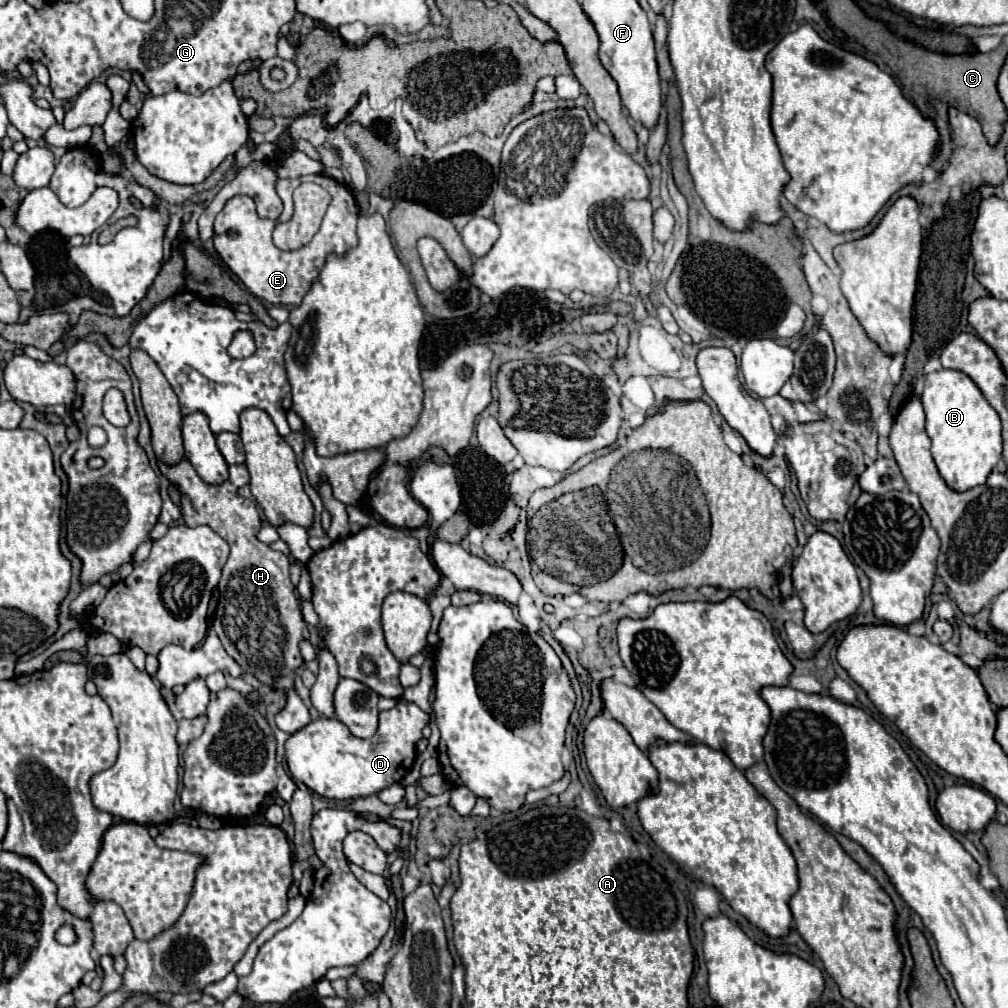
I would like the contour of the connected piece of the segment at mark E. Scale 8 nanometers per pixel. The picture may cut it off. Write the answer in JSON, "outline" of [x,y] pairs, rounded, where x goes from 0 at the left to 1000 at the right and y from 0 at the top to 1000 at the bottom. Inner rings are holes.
{"outline":[[[302,174],[292,180],[278,178],[274,182],[274,189],[282,201],[282,209],[276,217],[258,217],[252,209],[252,199],[244,193],[234,193],[234,195],[226,197],[222,207],[214,213],[210,237],[212,237],[212,247],[216,249],[220,259],[248,287],[248,291],[252,291],[254,295],[258,295],[270,303],[294,305],[296,301],[300,301],[304,289],[308,289],[312,277],[315,277],[319,265],[323,263],[323,255],[325,253],[343,253],[343,249],[347,249],[347,245],[355,243],[355,235],[353,235],[355,203],[353,203],[353,197],[349,195],[347,188],[343,184],[331,180],[325,174]],[[302,180],[310,180],[310,182],[315,182],[317,186],[321,186],[329,193],[327,205],[321,213],[317,229],[312,233],[312,237],[306,243],[302,243],[294,249],[278,249],[270,241],[270,229],[276,221],[288,219],[288,215],[292,211],[290,189],[292,189],[292,186],[296,186]]]}

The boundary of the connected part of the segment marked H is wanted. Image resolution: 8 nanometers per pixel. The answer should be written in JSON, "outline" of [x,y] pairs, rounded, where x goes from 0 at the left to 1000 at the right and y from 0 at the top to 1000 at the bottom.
{"outline":[[[157,455],[157,465],[169,479],[177,483],[181,491],[179,509],[183,519],[188,523],[208,521],[228,541],[228,553],[220,563],[220,574],[216,580],[218,594],[210,624],[218,632],[224,648],[244,668],[252,670],[260,680],[270,680],[272,684],[282,686],[284,697],[280,705],[274,707],[274,719],[286,729],[300,723],[308,717],[308,705],[294,688],[292,674],[296,662],[302,658],[298,636],[306,636],[308,626],[292,590],[292,580],[288,578],[286,553],[282,549],[270,547],[264,539],[254,535],[254,529],[260,523],[256,507],[250,497],[236,491],[236,483],[244,481],[248,475],[244,463],[230,461],[226,475],[218,481],[200,477],[187,455],[181,455],[175,461],[167,461]]]}

